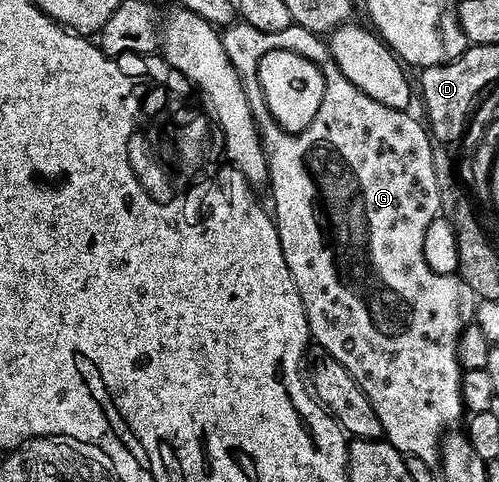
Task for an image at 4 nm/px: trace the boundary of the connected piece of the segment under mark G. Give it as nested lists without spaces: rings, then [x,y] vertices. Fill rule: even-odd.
[[[242,22],[228,24],[222,29],[223,45],[225,54],[229,54],[229,62],[237,70],[241,82],[245,86],[245,94],[249,98],[249,108],[253,110],[255,126],[259,130],[259,136],[263,140],[263,149],[267,151],[267,180],[271,184],[271,200],[275,203],[273,207],[273,219],[275,229],[281,242],[281,250],[285,254],[285,262],[289,266],[289,274],[301,294],[301,302],[305,306],[307,324],[311,327],[311,340],[319,343],[323,347],[322,351],[331,356],[357,382],[357,386],[369,398],[377,418],[381,418],[383,436],[388,444],[402,450],[407,456],[421,458],[421,462],[432,466],[438,465],[441,460],[441,447],[439,443],[443,440],[443,435],[450,428],[460,427],[465,416],[465,405],[463,402],[463,372],[459,363],[459,337],[463,334],[463,329],[472,323],[475,318],[477,307],[477,292],[471,288],[462,276],[446,276],[437,274],[429,270],[429,262],[425,262],[423,247],[425,246],[425,230],[429,222],[433,222],[435,217],[440,215],[439,187],[437,186],[437,174],[433,170],[433,150],[431,149],[432,137],[428,129],[422,123],[419,124],[410,115],[410,111],[401,108],[390,108],[381,106],[369,94],[357,90],[345,74],[335,64],[331,57],[331,50],[328,41],[320,33],[305,30],[299,24],[292,22],[285,26],[285,30],[257,30],[257,26],[249,26]],[[269,50],[289,50],[309,58],[309,62],[318,64],[321,74],[325,78],[325,94],[321,98],[321,110],[317,110],[317,118],[305,130],[300,132],[287,132],[276,120],[271,117],[271,112],[265,102],[265,94],[261,90],[259,81],[259,63]]]

